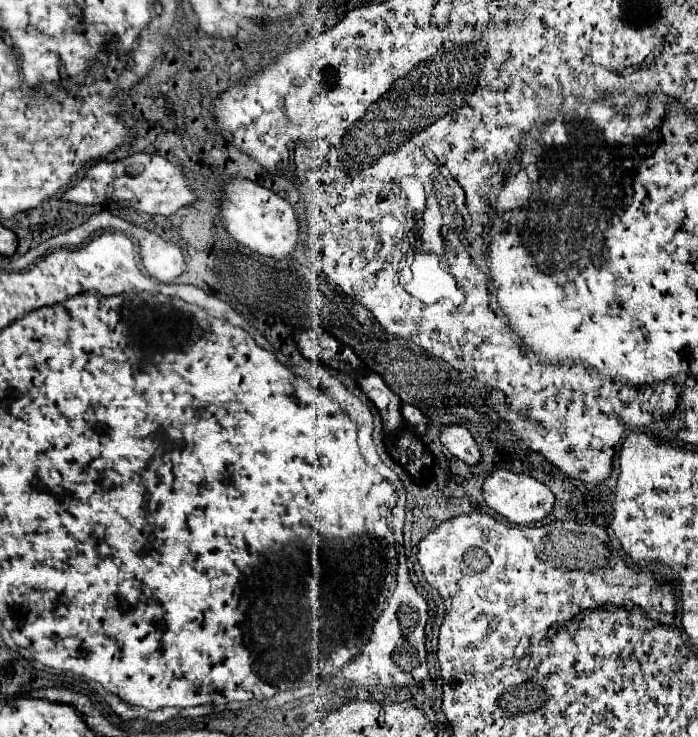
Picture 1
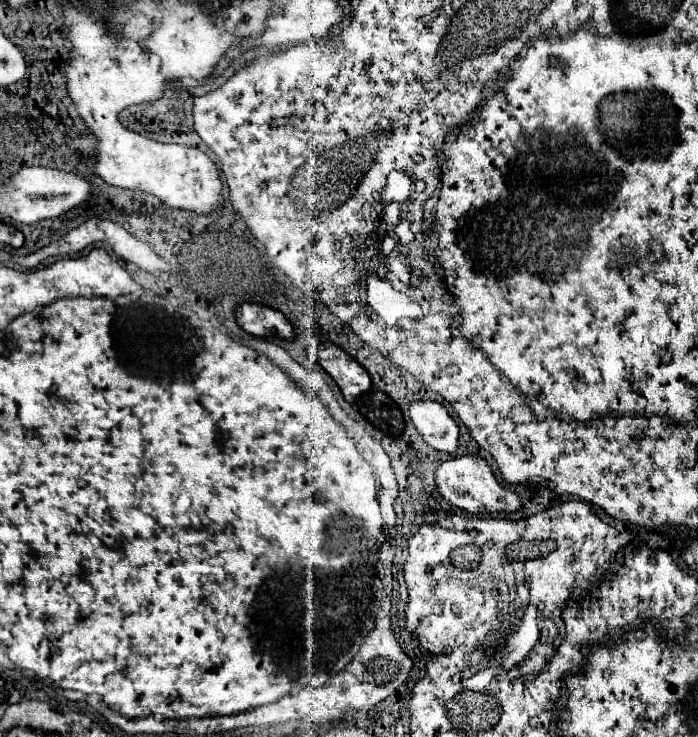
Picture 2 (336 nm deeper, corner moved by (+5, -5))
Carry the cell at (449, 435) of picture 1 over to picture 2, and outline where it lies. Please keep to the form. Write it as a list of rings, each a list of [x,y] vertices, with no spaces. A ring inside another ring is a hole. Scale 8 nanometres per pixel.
[[[416,400],[410,404],[410,420],[422,438],[436,450],[452,454],[458,448],[458,424],[446,408],[434,400]]]

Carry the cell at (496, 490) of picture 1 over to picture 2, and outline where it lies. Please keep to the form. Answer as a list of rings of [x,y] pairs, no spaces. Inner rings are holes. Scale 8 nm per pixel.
[[[462,456],[442,462],[442,466],[436,470],[436,484],[440,494],[454,506],[470,512],[470,514],[500,514],[500,512],[518,512],[522,508],[522,498],[510,490],[498,484],[496,476],[492,474],[492,468],[486,464],[484,458],[478,456]]]

